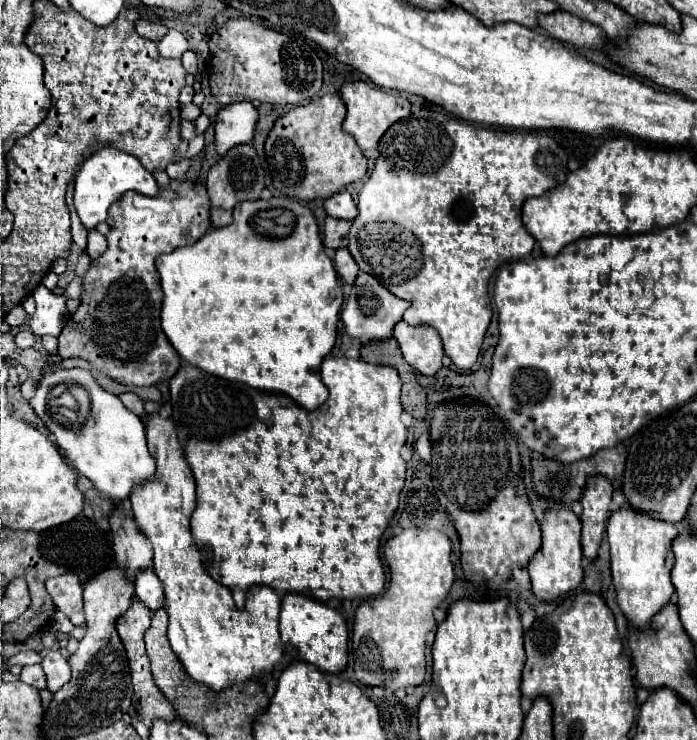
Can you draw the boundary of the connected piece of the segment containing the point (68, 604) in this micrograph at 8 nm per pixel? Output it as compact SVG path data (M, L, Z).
M62 573L58 577L46 579L46 591L50 593L58 611L62 611L74 625L84 625L82 611L82 585L72 573Z

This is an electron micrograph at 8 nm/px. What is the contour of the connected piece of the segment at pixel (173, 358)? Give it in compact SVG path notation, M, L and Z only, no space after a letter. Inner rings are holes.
M172 181L166 189L160 189L160 193L156 197L146 197L146 195L140 195L136 191L130 191L128 195L124 195L124 199L120 199L120 203L114 203L108 211L108 219L106 223L110 225L110 233L108 233L108 249L104 255L100 255L98 259L94 259L88 267L88 271L80 277L82 279L82 295L80 295L80 307L70 315L70 317L80 317L80 321L70 321L62 327L62 333L58 337L58 355L62 359L70 359L70 357L80 357L80 359L86 359L90 363L92 369L112 377L114 381L122 383L122 385L128 385L128 387L146 387L146 385L156 385L156 383L162 383L162 381L168 381L172 379L178 369L180 369L180 357L176 355L176 351L172 351L172 345L168 343L168 339L164 339L164 331L160 327L160 299L162 299L162 291L160 291L160 279L158 279L158 271L154 267L154 259L162 253L170 253L178 247L186 247L186 245L194 245L208 229L210 229L210 203L208 203L208 195L206 195L206 189L202 185L192 185L188 181Z

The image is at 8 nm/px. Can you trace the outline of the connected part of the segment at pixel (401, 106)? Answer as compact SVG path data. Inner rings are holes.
M364 81L344 83L340 89L340 97L344 99L346 109L348 109L346 119L342 123L342 129L356 139L356 143L362 151L374 149L378 145L380 137L386 133L386 129L410 113L410 101L406 97L396 97L396 95L386 93L380 87L374 87L374 85L364 83Z

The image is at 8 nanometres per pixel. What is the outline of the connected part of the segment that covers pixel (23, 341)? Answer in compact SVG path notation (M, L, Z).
M18 331L18 333L16 333L16 337L14 337L14 341L16 341L16 345L18 345L18 347L28 349L28 347L34 347L36 337L34 337L30 331Z

